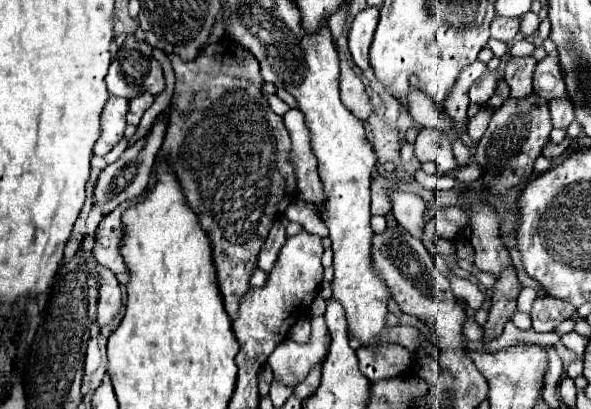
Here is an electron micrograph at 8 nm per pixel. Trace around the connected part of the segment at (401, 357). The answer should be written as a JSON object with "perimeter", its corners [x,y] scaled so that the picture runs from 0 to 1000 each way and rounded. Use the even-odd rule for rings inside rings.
{"perimeter":[[[677,844],[653,848],[653,858],[643,858],[640,868],[633,868],[633,858],[619,858],[619,848],[609,848],[602,863],[609,878],[609,907],[626,936],[663,927],[697,897],[697,863]]]}

